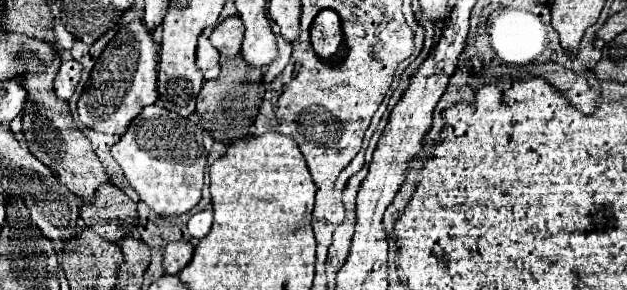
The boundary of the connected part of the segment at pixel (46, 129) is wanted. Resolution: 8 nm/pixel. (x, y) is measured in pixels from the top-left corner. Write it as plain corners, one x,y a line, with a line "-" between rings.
35,57
27,59
29,71
19,77
19,81
23,83
23,87
29,93
27,103
23,107
23,135
29,145
29,151
43,165
47,165
53,171
53,175
59,179
59,183
63,183
77,197
91,201
95,197
95,191
101,185
111,183
111,177
105,173
105,167
93,153
89,139
73,123
67,101
59,99
53,91
53,79
57,75
59,63
61,63
61,59
57,57
49,67
39,67
39,61

